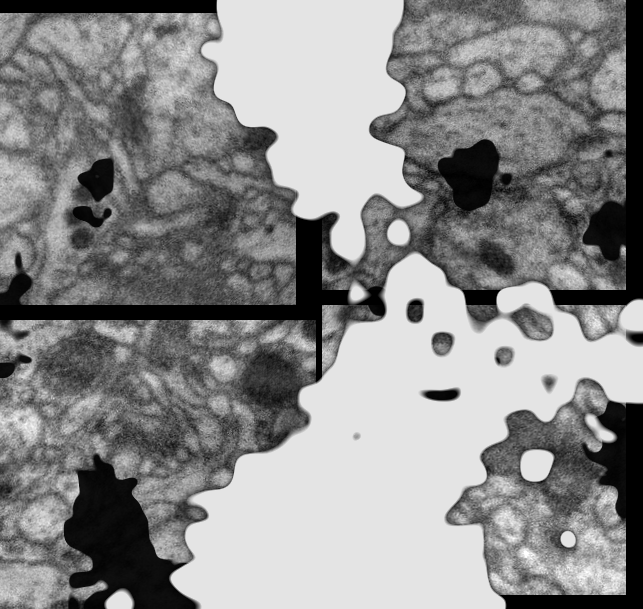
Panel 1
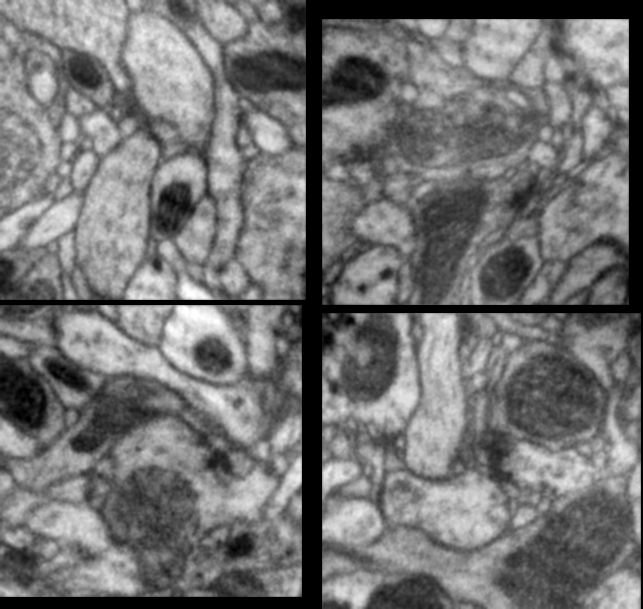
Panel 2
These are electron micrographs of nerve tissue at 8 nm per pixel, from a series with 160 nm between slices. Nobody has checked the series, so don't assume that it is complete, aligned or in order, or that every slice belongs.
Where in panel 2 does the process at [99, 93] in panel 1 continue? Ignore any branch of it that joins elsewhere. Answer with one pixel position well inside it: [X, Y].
[469, 511]

